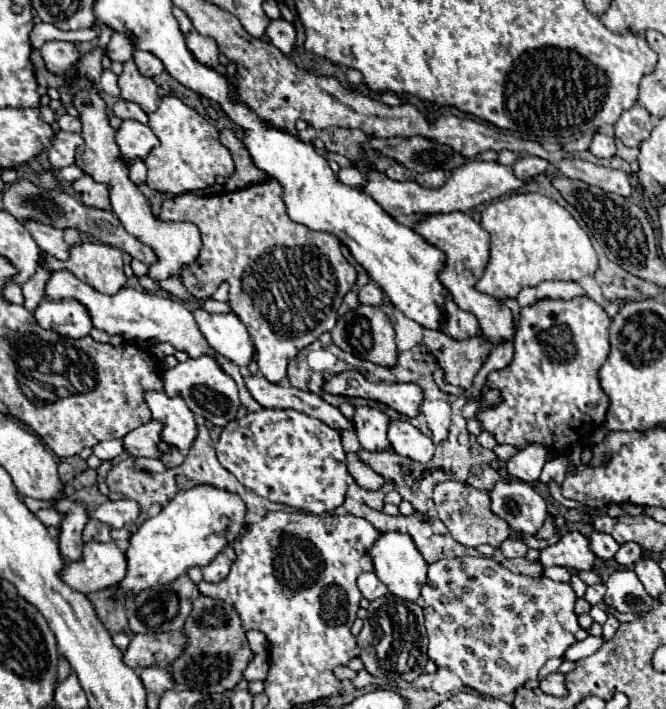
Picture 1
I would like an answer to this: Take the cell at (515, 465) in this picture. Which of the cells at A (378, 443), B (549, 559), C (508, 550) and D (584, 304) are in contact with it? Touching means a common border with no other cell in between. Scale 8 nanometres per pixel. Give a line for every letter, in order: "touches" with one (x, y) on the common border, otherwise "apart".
A: apart
B: apart
C: apart
D: touches (540, 445)

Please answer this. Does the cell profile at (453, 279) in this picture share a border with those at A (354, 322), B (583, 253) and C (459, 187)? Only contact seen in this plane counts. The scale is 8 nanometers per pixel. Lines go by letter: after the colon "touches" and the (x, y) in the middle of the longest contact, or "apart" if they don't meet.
A: apart
B: touches (486, 265)
C: touches (448, 212)

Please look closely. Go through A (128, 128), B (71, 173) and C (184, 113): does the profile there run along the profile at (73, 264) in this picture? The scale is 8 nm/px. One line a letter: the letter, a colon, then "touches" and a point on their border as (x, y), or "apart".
A: apart
B: apart
C: apart

